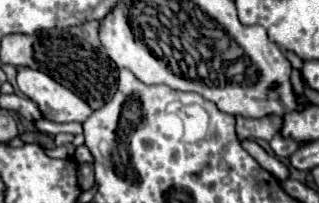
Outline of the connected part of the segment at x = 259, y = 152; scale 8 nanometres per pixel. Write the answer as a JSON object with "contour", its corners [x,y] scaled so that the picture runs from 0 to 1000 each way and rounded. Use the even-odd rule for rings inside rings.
{"contour":[[[759,690],[759,729],[828,828],[828,837],[840,837],[846,857],[859,857],[871,887],[903,887],[903,867],[909,867],[909,828],[884,798],[884,788],[871,788],[865,768],[853,768],[853,759],[840,759],[809,700],[796,700],[796,690]]]}

